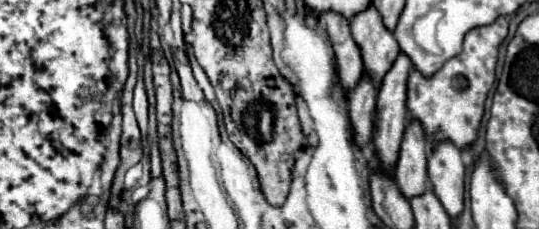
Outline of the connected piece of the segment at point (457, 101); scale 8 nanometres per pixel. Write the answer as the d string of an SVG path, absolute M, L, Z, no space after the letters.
M499 17L491 25L475 27L465 35L463 51L451 57L445 63L445 67L435 71L431 77L423 77L423 73L419 73L417 69L409 73L409 91L407 91L409 115L421 121L425 135L431 137L433 143L441 139L451 139L455 145L463 149L465 145L475 141L477 125L485 111L485 99L495 81L497 49L501 41L507 37L507 27L509 25L505 17Z

